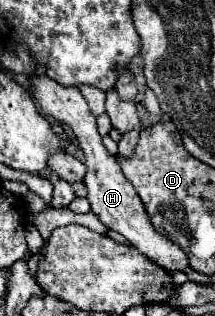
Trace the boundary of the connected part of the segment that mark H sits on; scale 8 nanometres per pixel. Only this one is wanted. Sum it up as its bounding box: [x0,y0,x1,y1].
[30,75,188,271]

